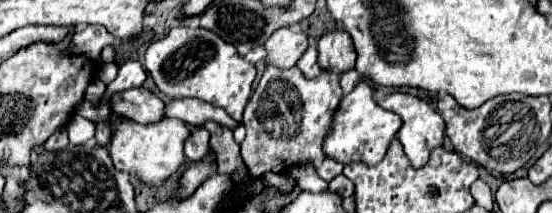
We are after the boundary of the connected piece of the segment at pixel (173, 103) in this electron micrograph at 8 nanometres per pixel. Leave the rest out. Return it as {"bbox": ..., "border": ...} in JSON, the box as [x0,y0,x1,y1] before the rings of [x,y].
{"bbox":[166,98,238,130],"border":[[[194,98],[166,100],[166,116],[178,118],[190,126],[202,126],[206,120],[212,120],[230,130],[236,130],[236,126],[238,126],[238,122],[224,108],[216,108],[208,102],[200,102]]]}

